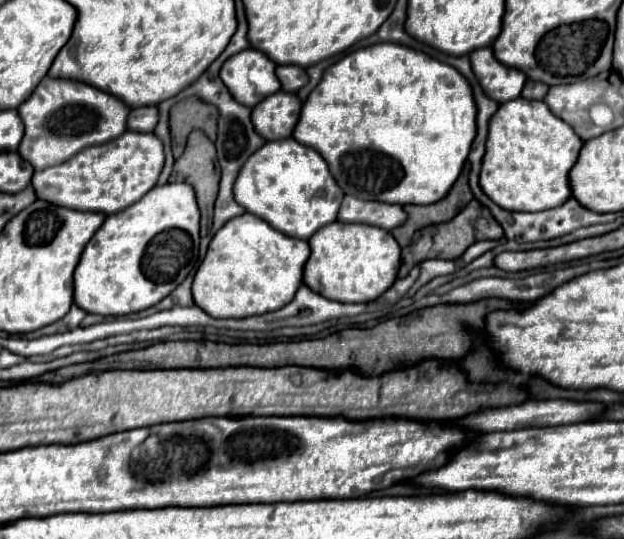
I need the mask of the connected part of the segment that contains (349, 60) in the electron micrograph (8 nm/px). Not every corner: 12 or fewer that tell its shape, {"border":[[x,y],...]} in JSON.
{"border":[[347,53],[293,139],[345,195],[429,205],[477,133],[455,67]]}

